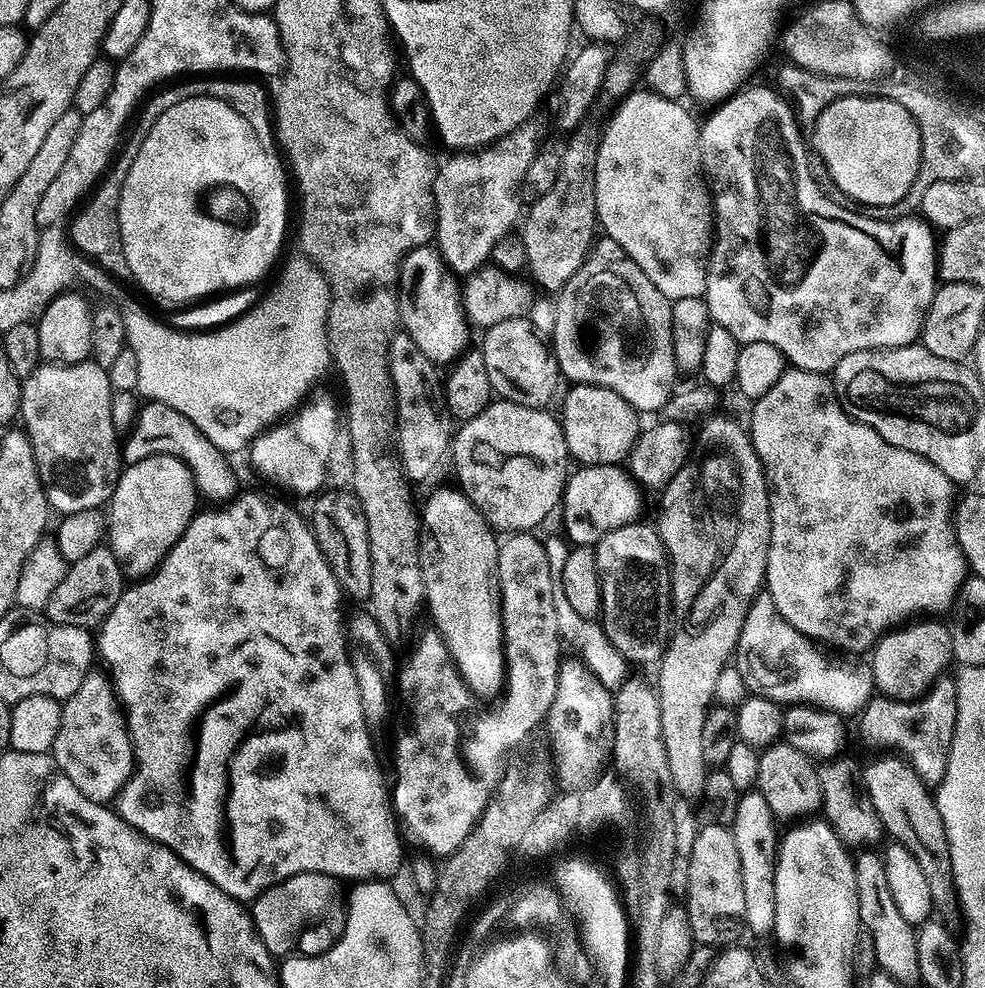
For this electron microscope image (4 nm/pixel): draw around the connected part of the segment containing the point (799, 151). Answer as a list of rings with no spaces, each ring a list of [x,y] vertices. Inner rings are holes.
[[[745,87],[743,90],[737,90],[723,102],[717,103],[715,107],[713,107],[716,109],[709,114],[708,121],[703,121],[703,123],[700,124],[700,153],[702,154],[704,175],[712,194],[712,207],[714,209],[714,243],[712,246],[712,254],[708,258],[708,277],[706,278],[706,290],[703,295],[704,301],[708,304],[709,317],[711,317],[718,326],[730,330],[730,334],[734,334],[734,338],[739,340],[741,345],[752,342],[770,342],[770,346],[778,346],[778,350],[782,350],[785,361],[787,361],[791,367],[801,368],[807,372],[831,373],[838,366],[838,362],[842,362],[842,358],[846,358],[846,354],[865,352],[866,350],[874,350],[875,348],[901,348],[907,344],[917,343],[917,341],[920,340],[920,331],[924,328],[924,315],[927,314],[930,302],[934,298],[938,287],[938,240],[937,237],[932,237],[932,235],[934,235],[932,225],[923,218],[900,218],[904,220],[898,221],[897,224],[887,224],[886,221],[875,220],[872,216],[859,216],[858,213],[851,212],[848,208],[843,208],[838,201],[831,200],[831,198],[820,189],[819,182],[812,177],[812,172],[808,169],[809,149],[806,147],[806,144],[806,149],[804,149],[804,144],[800,141],[800,134],[802,134],[802,132],[794,121],[793,113],[787,108],[788,113],[787,110],[776,101],[777,93],[775,91],[772,93],[764,88],[747,88],[748,87]]]

